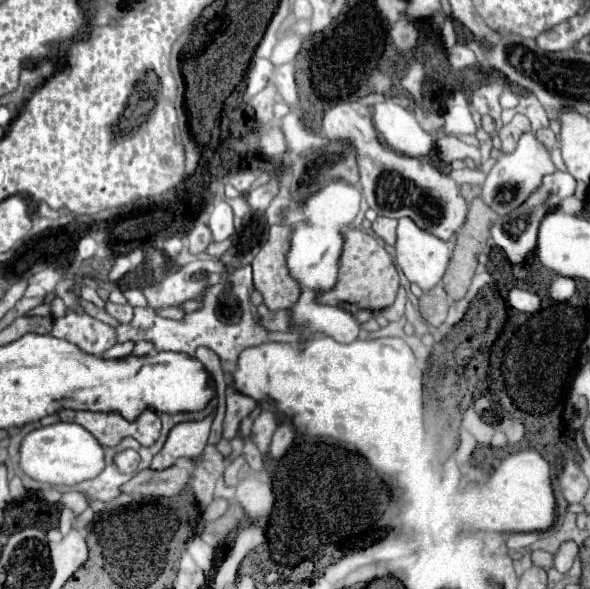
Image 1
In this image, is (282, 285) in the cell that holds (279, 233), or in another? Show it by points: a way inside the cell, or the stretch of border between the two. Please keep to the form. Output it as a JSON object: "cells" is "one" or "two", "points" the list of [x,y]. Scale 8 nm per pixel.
{"cells":"one","points":[[262,268]]}

